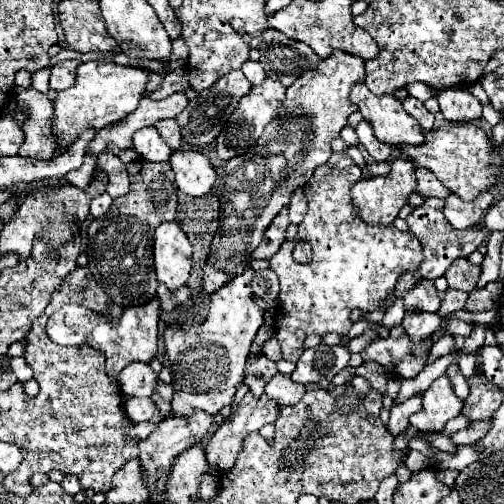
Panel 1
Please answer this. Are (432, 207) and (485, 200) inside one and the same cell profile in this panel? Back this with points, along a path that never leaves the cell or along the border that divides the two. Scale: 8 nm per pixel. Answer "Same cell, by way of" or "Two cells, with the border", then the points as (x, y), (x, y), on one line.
Two cells, with the border (444, 200), (444, 216), (455, 229), (465, 230), (473, 227), (473, 225), (481, 225)

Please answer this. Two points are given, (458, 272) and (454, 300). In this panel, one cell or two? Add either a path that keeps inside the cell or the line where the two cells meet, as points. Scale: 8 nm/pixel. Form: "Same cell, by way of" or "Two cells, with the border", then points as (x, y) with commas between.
Two cells, with the border (448, 288), (460, 289), (461, 291), (466, 291), (467, 293), (469, 293)

